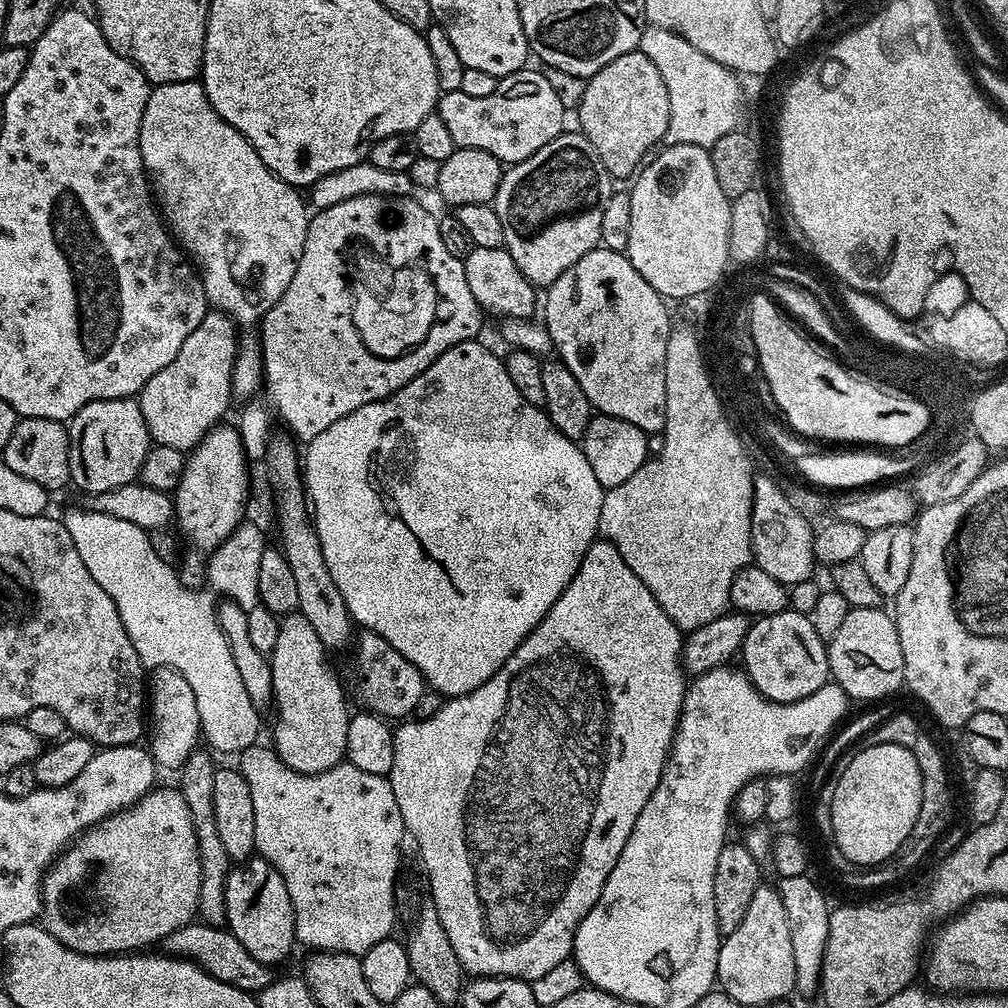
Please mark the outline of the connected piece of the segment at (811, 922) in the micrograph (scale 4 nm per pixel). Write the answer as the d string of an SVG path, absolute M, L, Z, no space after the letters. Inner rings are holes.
M811 875L780 876L778 891L782 906L786 906L786 918L790 918L790 942L794 945L794 978L796 992L804 996L816 996L820 990L822 958L826 950L826 938L830 934L830 903L824 892L810 878Z

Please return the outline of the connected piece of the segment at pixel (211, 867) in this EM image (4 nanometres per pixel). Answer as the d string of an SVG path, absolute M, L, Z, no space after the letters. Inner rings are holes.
M197 750L178 772L178 787L186 798L190 810L190 822L194 822L194 838L198 838L198 858L200 859L200 885L198 886L198 916L203 923L223 925L226 921L226 882L230 871L230 861L226 846L218 835L218 824L214 822L214 774L217 765L212 764L213 753Z

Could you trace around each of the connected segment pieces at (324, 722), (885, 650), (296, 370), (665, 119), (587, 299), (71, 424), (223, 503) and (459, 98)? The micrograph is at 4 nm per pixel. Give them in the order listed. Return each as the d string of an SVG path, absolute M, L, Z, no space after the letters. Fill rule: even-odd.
M299 610L280 620L278 642L270 653L272 704L276 708L271 743L281 762L302 774L325 772L345 759L350 709L344 701L344 688L324 655L323 642Z
M883 607L849 608L842 626L827 641L828 670L831 679L853 701L880 700L883 696L892 696L899 688L905 687L904 659L902 658L902 642L898 638L898 626L891 615L884 613Z
M382 195L352 197L317 211L308 221L306 246L298 270L294 270L294 278L290 286L286 286L286 294L274 302L258 325L258 347L264 360L262 396L268 399L269 406L280 415L281 422L289 428L285 429L297 441L318 438L322 430L334 426L338 418L346 418L346 414L358 410L358 406L388 399L418 378L418 374L446 354L450 346L475 340L481 335L480 327L486 316L474 294L470 294L464 262L448 253L442 242L439 219L435 215L432 217L427 207L421 212L412 210L406 224L402 222L402 226L396 228L400 238L396 238L396 232L384 232L384 244L378 238L376 282L332 282L332 270L328 270L332 258L324 258L328 242L334 238L348 238L352 232L350 226L356 226L356 232L362 234L376 232L376 216L387 200ZM436 264L440 280L450 280L450 286L442 288L442 300L438 300L438 334L432 334L430 318L428 350L432 354L420 354L418 348L416 354L392 362L370 356L356 322L350 322L348 318L348 306L388 306L390 298L394 298L396 304L412 302L416 300L418 274L422 276ZM332 288L374 288L374 294L338 294Z
M639 50L614 58L614 62L602 66L602 70L587 77L586 81L585 93L578 107L579 131L590 142L590 146L594 146L602 166L606 166L611 176L631 177L645 163L649 153L667 137L670 122L670 94L666 94L666 82L662 82L662 74L658 74L658 66L654 66L654 62L650 62L650 58L646 58L646 54L642 54Z
M603 246L594 247L586 254L582 254L582 258L578 258L578 262L574 262L574 266L570 266L570 270L566 270L566 274L562 274L553 284L548 285L542 296L542 316L544 312L542 323L548 329L555 355L561 364L568 367L570 374L574 374L574 378L578 378L578 386L582 386L582 391L592 403L593 409L606 416L634 422L634 426L638 426L643 432L649 434L663 433L666 422L666 350L674 327L674 321L668 317L667 306L669 307L665 297L658 295L654 286L650 286L650 282L646 282L646 278L642 278L642 274L638 274L638 270L634 270L634 266L628 261L625 253L615 252Z
M136 398L90 402L72 415L66 427L70 442L71 483L77 484L84 494L114 490L133 483L139 477L142 462L153 445Z
M226 424L217 425L207 433L199 444L187 455L184 463L182 478L176 487L173 497L174 518L178 522L183 534L192 544L194 550L187 552L181 559L177 576L188 589L199 591L207 585L207 559L205 554L210 554L213 549L224 541L230 533L243 521L244 506L248 494L248 466L247 457L244 454L244 445L240 440L239 431L235 428L228 428Z
M525 66L509 76L499 77L491 94L474 98L471 94L445 92L438 101L438 115L448 127L456 147L486 150L494 154L501 165L511 166L530 158L546 142L558 138L565 131L564 110L561 99L544 77L543 71Z

